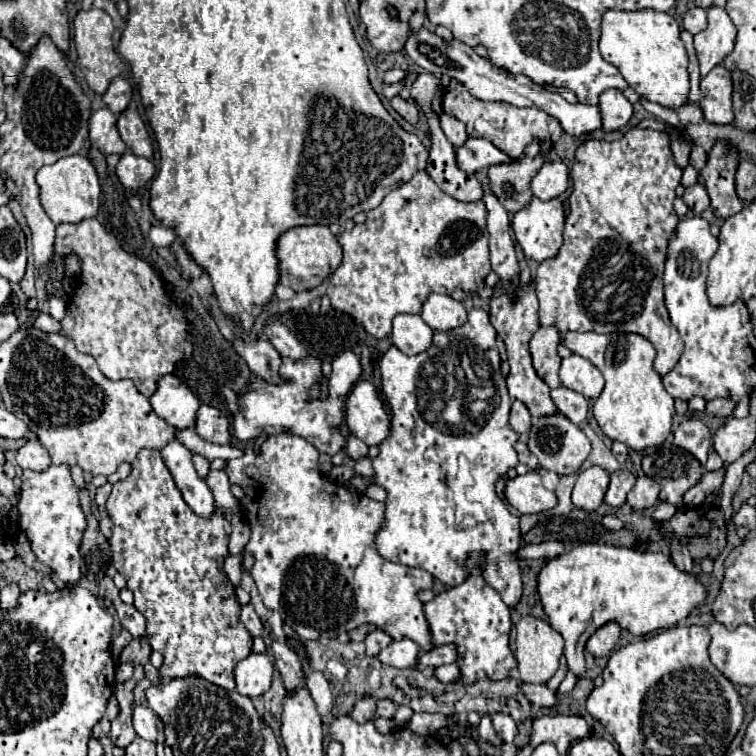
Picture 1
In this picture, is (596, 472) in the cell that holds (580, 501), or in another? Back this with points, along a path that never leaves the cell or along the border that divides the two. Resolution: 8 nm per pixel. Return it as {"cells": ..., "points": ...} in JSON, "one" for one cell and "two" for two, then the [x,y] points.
{"cells":"one","points":[[585,484]]}

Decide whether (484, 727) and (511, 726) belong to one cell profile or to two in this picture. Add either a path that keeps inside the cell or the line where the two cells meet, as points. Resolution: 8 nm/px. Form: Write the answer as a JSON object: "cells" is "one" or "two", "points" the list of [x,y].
{"cells":"two","points":[[492,716],[493,727],[495,728],[497,735],[503,742]]}

